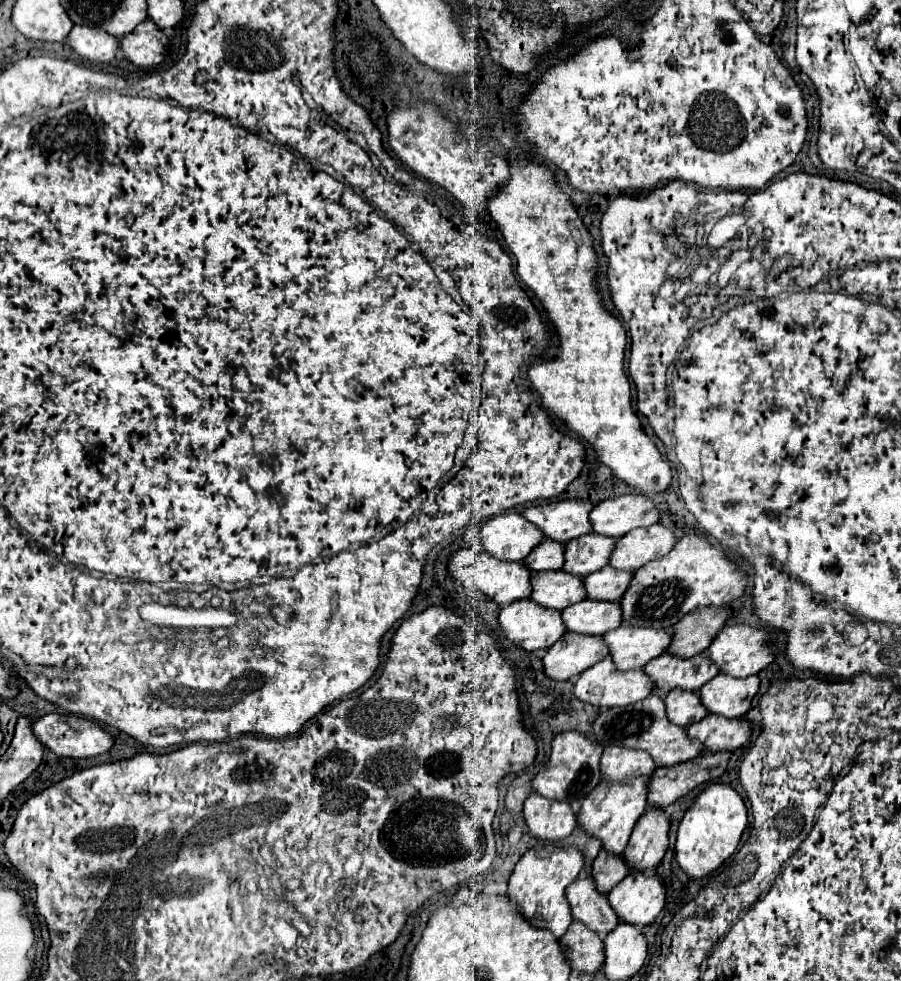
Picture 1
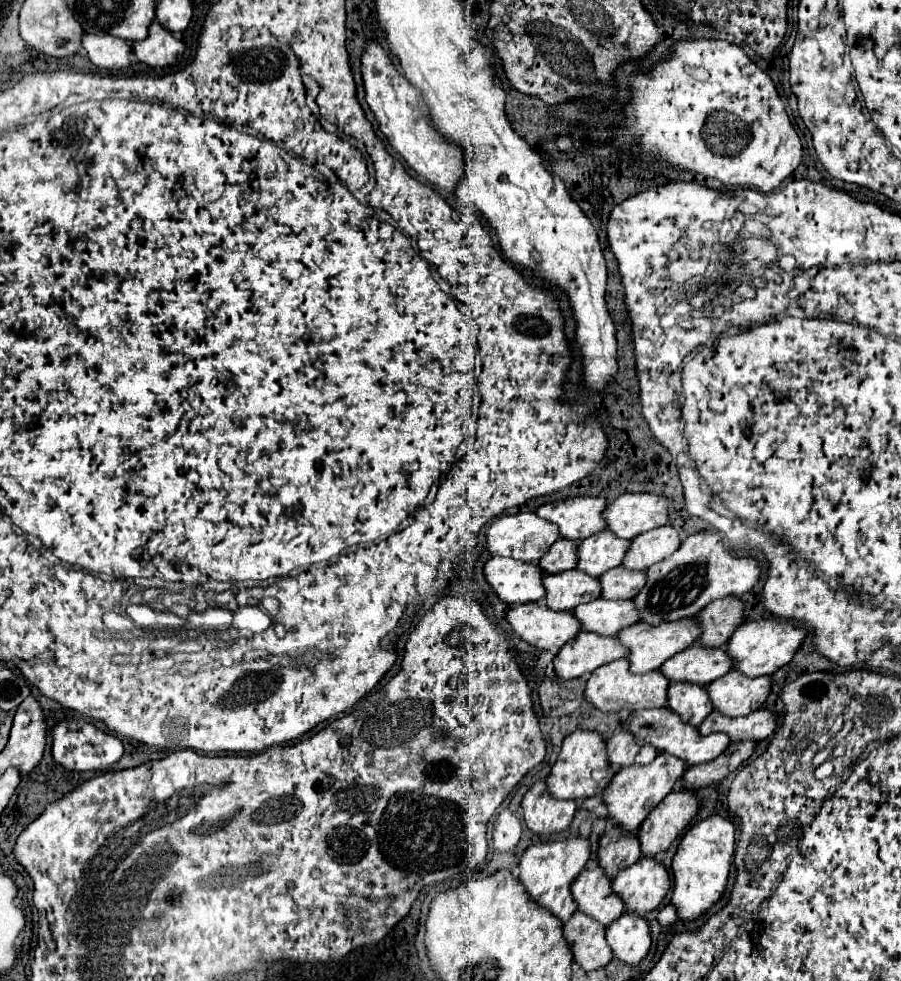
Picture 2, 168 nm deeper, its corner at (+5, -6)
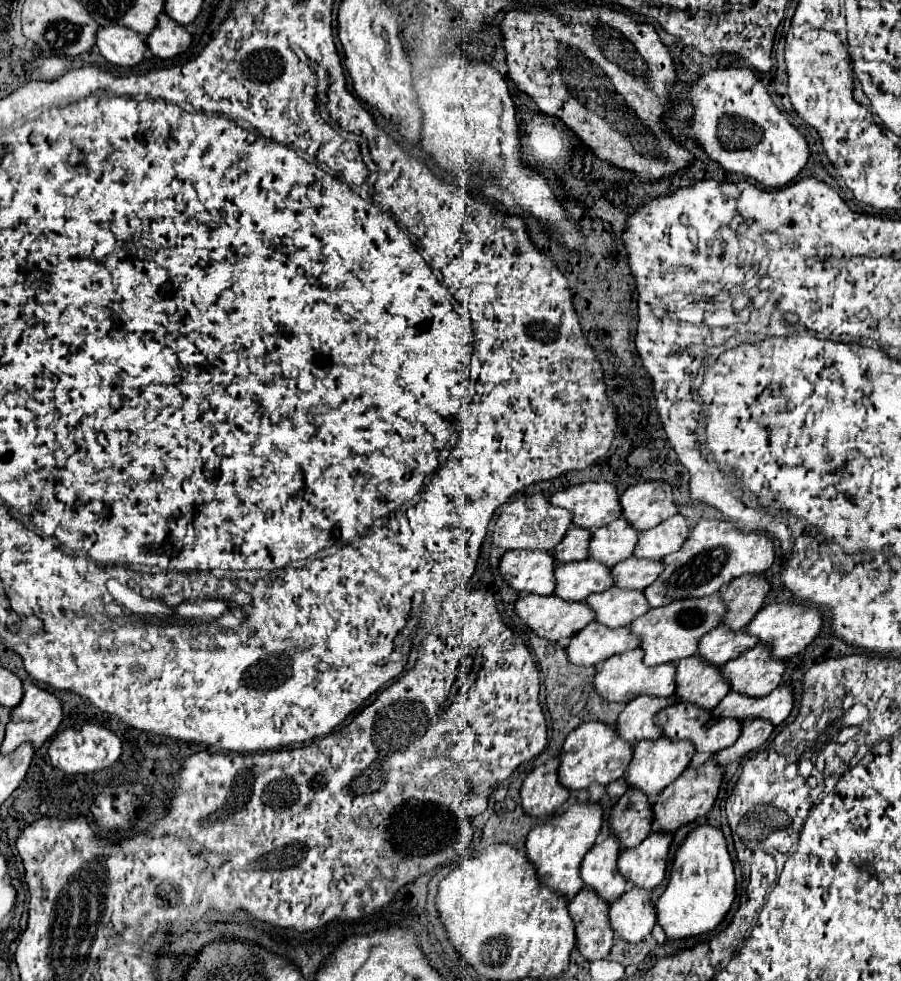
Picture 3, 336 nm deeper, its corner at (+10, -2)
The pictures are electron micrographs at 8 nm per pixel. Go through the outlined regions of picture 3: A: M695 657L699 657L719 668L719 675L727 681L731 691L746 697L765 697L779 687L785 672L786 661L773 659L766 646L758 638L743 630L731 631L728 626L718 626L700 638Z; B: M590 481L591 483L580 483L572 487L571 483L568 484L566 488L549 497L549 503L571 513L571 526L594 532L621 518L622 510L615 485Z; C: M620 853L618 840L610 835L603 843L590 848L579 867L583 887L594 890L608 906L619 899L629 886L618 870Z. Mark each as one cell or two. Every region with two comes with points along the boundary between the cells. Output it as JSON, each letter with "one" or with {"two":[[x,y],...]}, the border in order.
{"A":{"two":[[758,644],[756,643],[719,668]]},"B":"one","C":"one"}

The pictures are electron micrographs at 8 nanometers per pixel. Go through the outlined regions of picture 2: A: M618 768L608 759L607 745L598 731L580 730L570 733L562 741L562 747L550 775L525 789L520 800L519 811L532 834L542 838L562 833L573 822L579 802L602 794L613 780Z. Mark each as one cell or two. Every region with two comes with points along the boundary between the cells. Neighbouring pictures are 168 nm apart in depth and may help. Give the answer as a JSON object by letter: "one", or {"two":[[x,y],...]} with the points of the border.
{"A":{"two":[[545,779],[548,791],[555,798],[579,801]]}}

